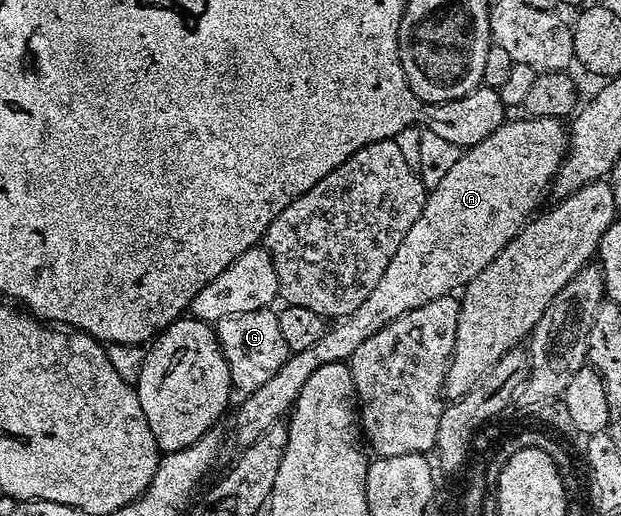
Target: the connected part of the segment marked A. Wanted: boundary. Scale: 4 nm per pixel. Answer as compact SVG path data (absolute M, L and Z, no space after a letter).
M539 117L537 119L521 119L522 121L507 120L488 139L469 146L456 159L456 164L436 187L426 194L424 211L420 211L420 219L412 223L412 231L404 235L404 243L396 247L396 255L392 255L392 263L380 275L380 283L372 287L372 295L352 311L352 315L335 320L312 347L299 353L291 353L286 358L284 367L264 383L264 387L256 387L256 391L245 394L241 398L242 406L234 417L234 437L239 446L245 447L256 443L268 427L279 424L293 410L294 401L300 395L304 383L308 383L312 371L316 367L324 367L324 363L349 362L350 357L368 339L368 335L376 335L380 327L392 323L392 319L400 319L408 311L416 311L416 307L424 307L424 303L432 303L432 299L449 297L462 291L500 251L510 242L527 221L535 216L542 196L551 188L554 176L561 168L568 154L568 129L557 117Z

